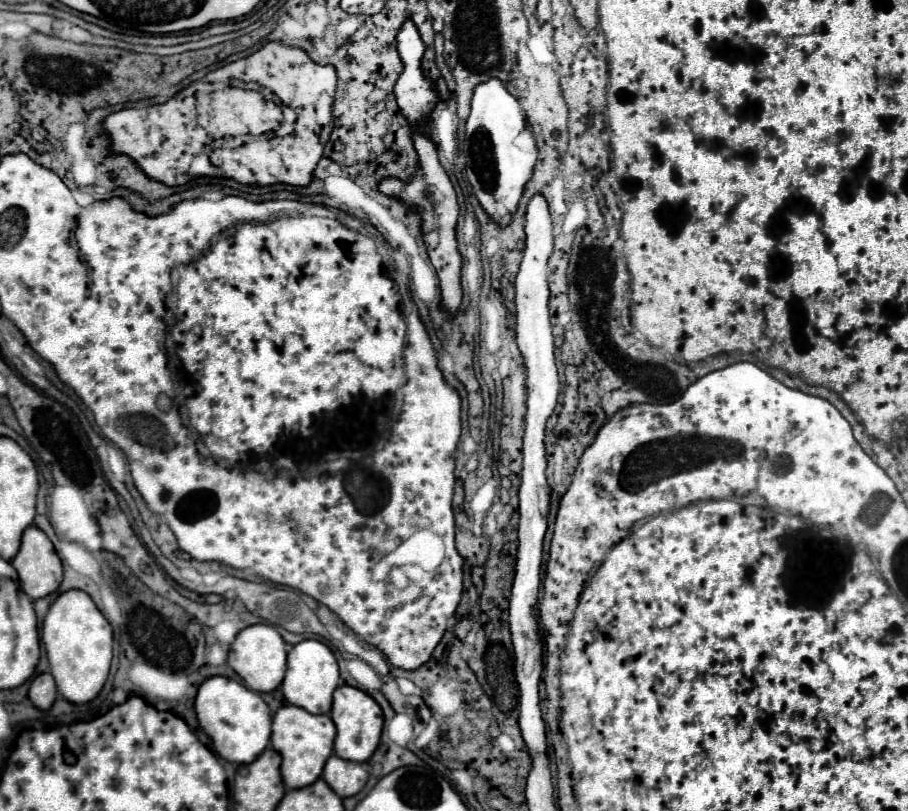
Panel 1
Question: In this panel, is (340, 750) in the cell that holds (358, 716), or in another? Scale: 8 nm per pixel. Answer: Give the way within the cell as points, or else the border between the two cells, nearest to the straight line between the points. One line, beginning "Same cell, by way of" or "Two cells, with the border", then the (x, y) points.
Same cell, by way of (349, 733)

